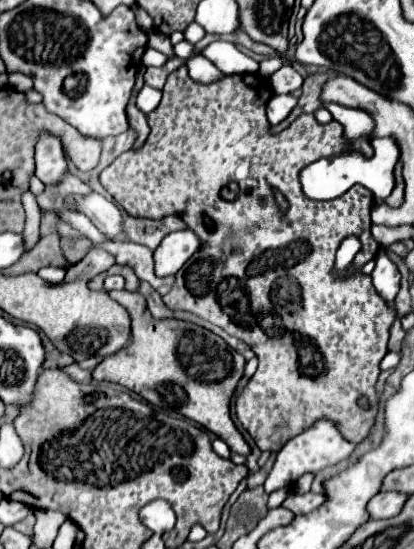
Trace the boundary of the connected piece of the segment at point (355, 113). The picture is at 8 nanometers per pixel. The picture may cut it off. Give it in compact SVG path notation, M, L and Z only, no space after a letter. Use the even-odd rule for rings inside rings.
M324 102L324 108L327 109L333 120L338 121L344 127L344 141L354 143L358 139L374 139L374 129L376 123L372 123L372 117L366 111L350 109L336 103Z

